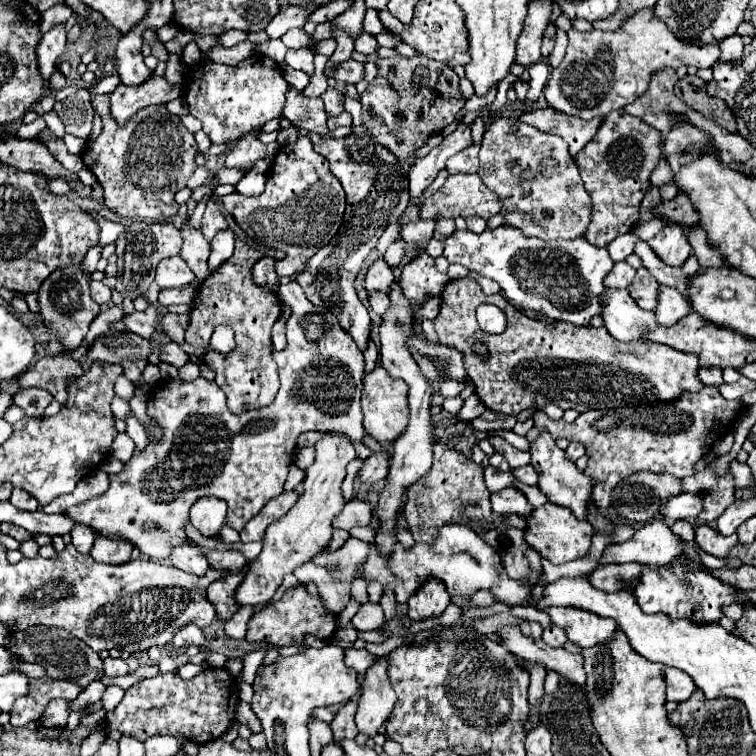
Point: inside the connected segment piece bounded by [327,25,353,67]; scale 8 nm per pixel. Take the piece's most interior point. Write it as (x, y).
(344, 49)

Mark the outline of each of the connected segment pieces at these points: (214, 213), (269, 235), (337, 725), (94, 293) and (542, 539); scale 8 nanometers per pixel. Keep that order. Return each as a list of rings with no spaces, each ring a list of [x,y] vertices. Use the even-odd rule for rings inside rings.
[[[211,199],[207,203],[207,209],[205,209],[205,215],[203,215],[203,225],[201,225],[201,231],[203,231],[205,239],[211,241],[215,237],[215,233],[225,229],[225,227],[227,227],[227,221],[225,221],[219,205]]]
[[[309,137],[279,149],[267,177],[267,189],[259,197],[243,197],[239,193],[225,195],[223,205],[235,217],[239,227],[259,243],[281,249],[301,269],[325,243],[329,243],[343,223],[345,191],[329,171],[329,161],[313,151]]]
[[[349,701],[349,703],[345,703],[339,709],[337,717],[333,719],[331,729],[333,729],[333,735],[335,735],[337,741],[341,741],[341,739],[355,739],[355,735],[359,733],[357,725],[355,725],[355,709],[357,709],[355,703]]]
[[[91,281],[89,287],[91,287],[91,297],[93,297],[95,303],[105,305],[105,303],[111,301],[111,289],[109,289],[105,283],[101,283],[101,281]]]
[[[545,503],[537,509],[531,511],[531,515],[525,519],[525,541],[529,543],[531,549],[541,553],[541,557],[549,559],[551,563],[567,563],[579,557],[585,557],[585,553],[591,547],[591,537],[593,537],[593,527],[589,521],[579,521],[569,509],[557,507],[553,503]]]

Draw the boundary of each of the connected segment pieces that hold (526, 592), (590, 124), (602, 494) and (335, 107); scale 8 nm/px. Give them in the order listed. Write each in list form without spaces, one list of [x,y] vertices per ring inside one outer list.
[[[457,523],[441,527],[441,533],[433,545],[415,543],[411,551],[405,551],[403,545],[397,543],[395,553],[389,559],[379,555],[377,545],[349,537],[347,543],[339,551],[317,553],[313,557],[313,563],[337,567],[333,571],[333,577],[339,581],[351,583],[355,575],[363,575],[367,581],[379,581],[381,585],[397,585],[395,597],[399,603],[407,603],[407,599],[411,595],[415,595],[419,591],[419,587],[425,581],[429,581],[431,577],[443,581],[449,595],[471,597],[477,591],[491,591],[491,595],[499,603],[525,605],[525,607],[533,599],[533,583],[529,583],[527,579],[525,581],[509,579],[505,565],[501,563],[501,553],[495,551],[493,547],[489,547],[489,543],[485,543],[481,539],[481,535],[477,535],[471,527],[457,525]]]
[[[541,107],[541,109],[525,111],[519,117],[519,121],[563,137],[569,145],[569,153],[575,157],[585,147],[585,143],[593,137],[593,133],[597,133],[603,119],[585,121],[585,119],[577,119],[577,117],[553,111],[553,107]]]
[[[705,385],[701,391],[695,391],[695,393],[685,391],[685,395],[681,395],[681,399],[673,399],[673,403],[651,403],[651,405],[605,409],[605,411],[585,411],[571,425],[567,425],[565,421],[551,421],[543,411],[539,411],[539,413],[535,413],[533,429],[525,437],[529,441],[533,441],[545,429],[545,431],[551,433],[553,439],[565,437],[569,441],[583,443],[585,449],[587,449],[587,457],[589,457],[589,467],[585,469],[585,473],[595,481],[593,499],[597,503],[597,509],[603,513],[609,507],[613,487],[621,479],[633,475],[633,471],[669,473],[669,475],[675,475],[675,477],[693,475],[693,463],[697,459],[701,459],[703,455],[707,455],[717,439],[721,439],[723,435],[727,435],[735,429],[735,421],[741,413],[743,413],[743,407],[741,407],[739,399],[727,401],[727,399],[721,397],[717,387]]]
[[[329,87],[323,95],[321,95],[323,103],[325,103],[325,111],[327,115],[339,115],[343,111],[343,103],[345,103],[345,95],[333,87]]]

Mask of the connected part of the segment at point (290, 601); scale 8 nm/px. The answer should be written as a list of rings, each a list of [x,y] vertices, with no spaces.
[[[297,585],[293,589],[287,589],[279,601],[273,601],[265,605],[263,611],[255,613],[249,621],[247,641],[265,641],[275,647],[285,645],[303,645],[305,635],[313,635],[317,639],[329,639],[337,631],[337,615],[327,611],[323,607],[323,601],[319,595],[309,595],[305,585]]]

